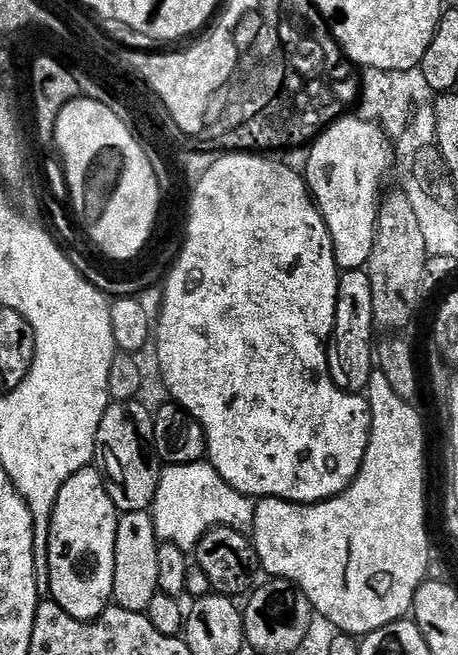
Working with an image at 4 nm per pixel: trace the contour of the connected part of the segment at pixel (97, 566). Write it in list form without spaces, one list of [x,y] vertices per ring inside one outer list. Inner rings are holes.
[[[89,466],[78,470],[58,490],[58,502],[52,511],[50,526],[50,542],[48,543],[48,569],[50,582],[47,591],[52,592],[56,604],[72,616],[76,622],[95,622],[104,615],[110,607],[112,591],[114,590],[114,550],[116,549],[116,522],[118,513],[114,502],[108,493],[108,485],[101,473],[95,467]]]

